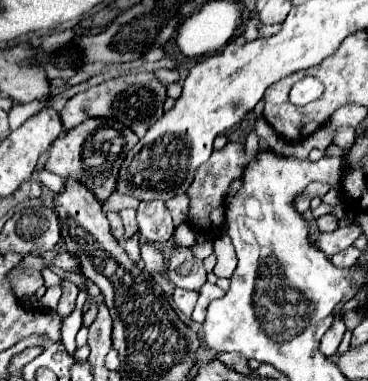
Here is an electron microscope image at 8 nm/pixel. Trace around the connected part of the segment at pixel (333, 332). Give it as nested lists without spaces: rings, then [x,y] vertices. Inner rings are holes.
[[[336,318],[336,320],[332,322],[330,330],[322,336],[322,342],[320,342],[320,350],[322,350],[322,354],[326,354],[326,356],[334,356],[336,350],[338,350],[338,346],[340,346],[340,342],[342,342],[344,332],[346,332],[346,326],[344,326],[342,318]]]

